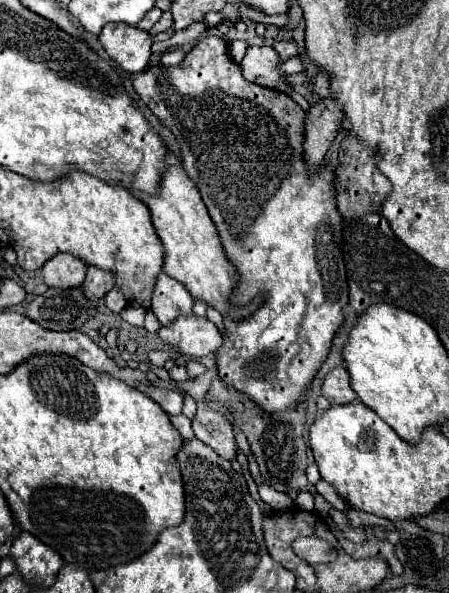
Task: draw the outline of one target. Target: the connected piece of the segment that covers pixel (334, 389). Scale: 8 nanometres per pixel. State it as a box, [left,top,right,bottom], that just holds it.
[322,366,358,404]

